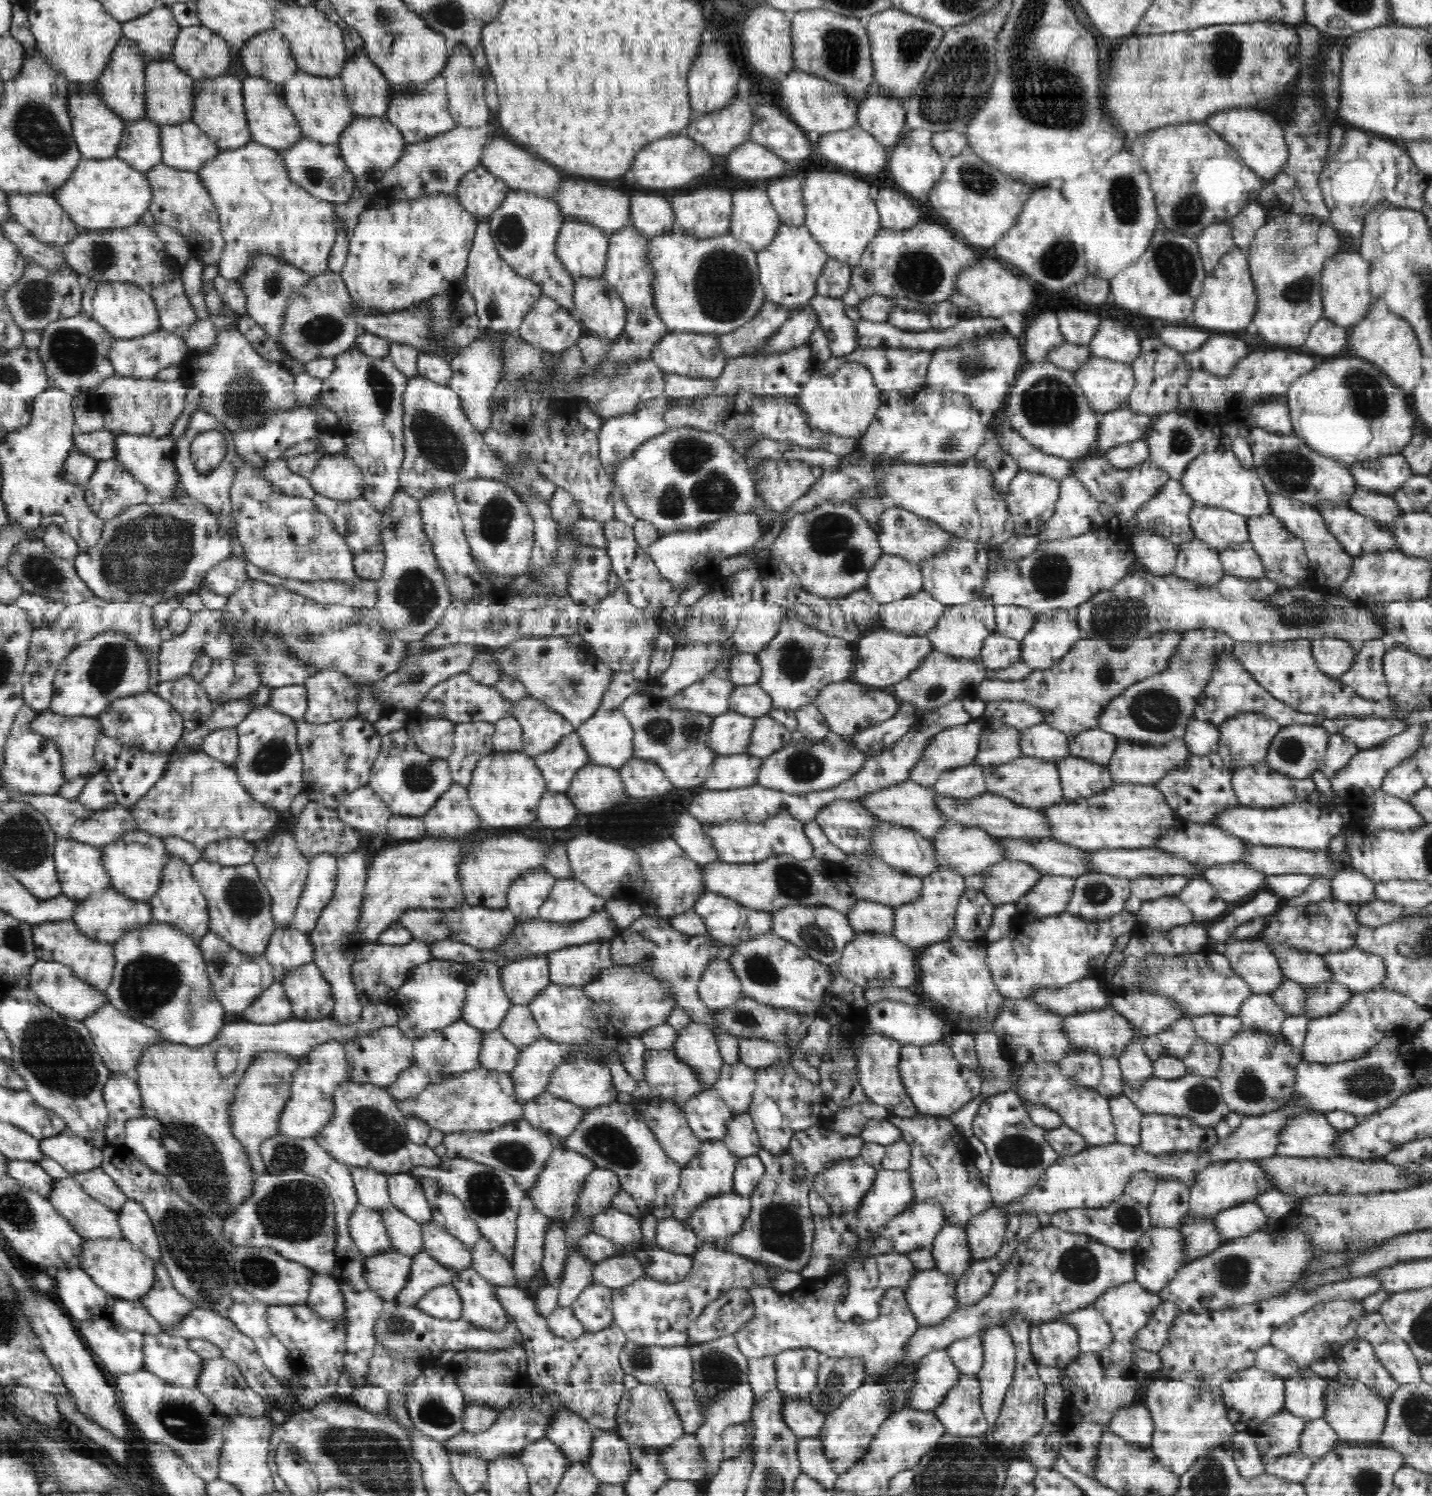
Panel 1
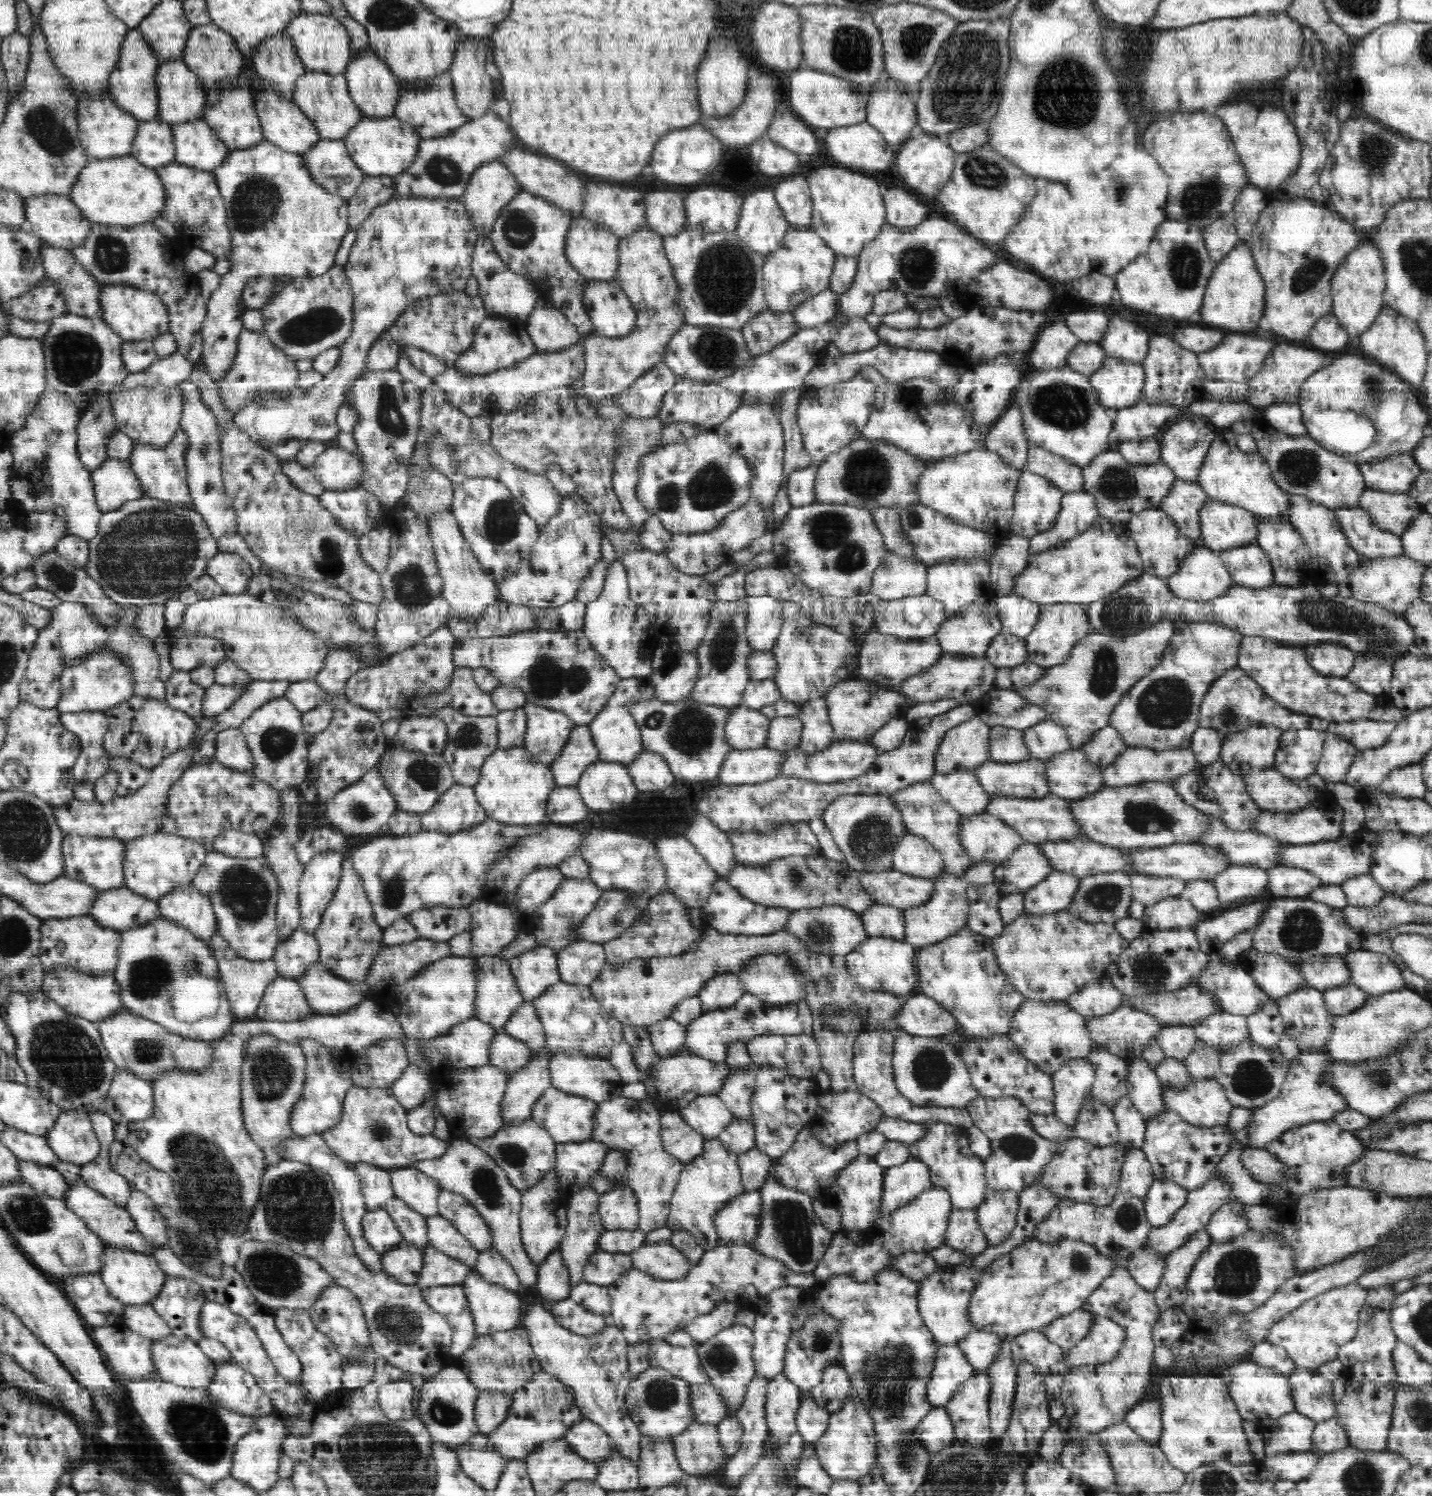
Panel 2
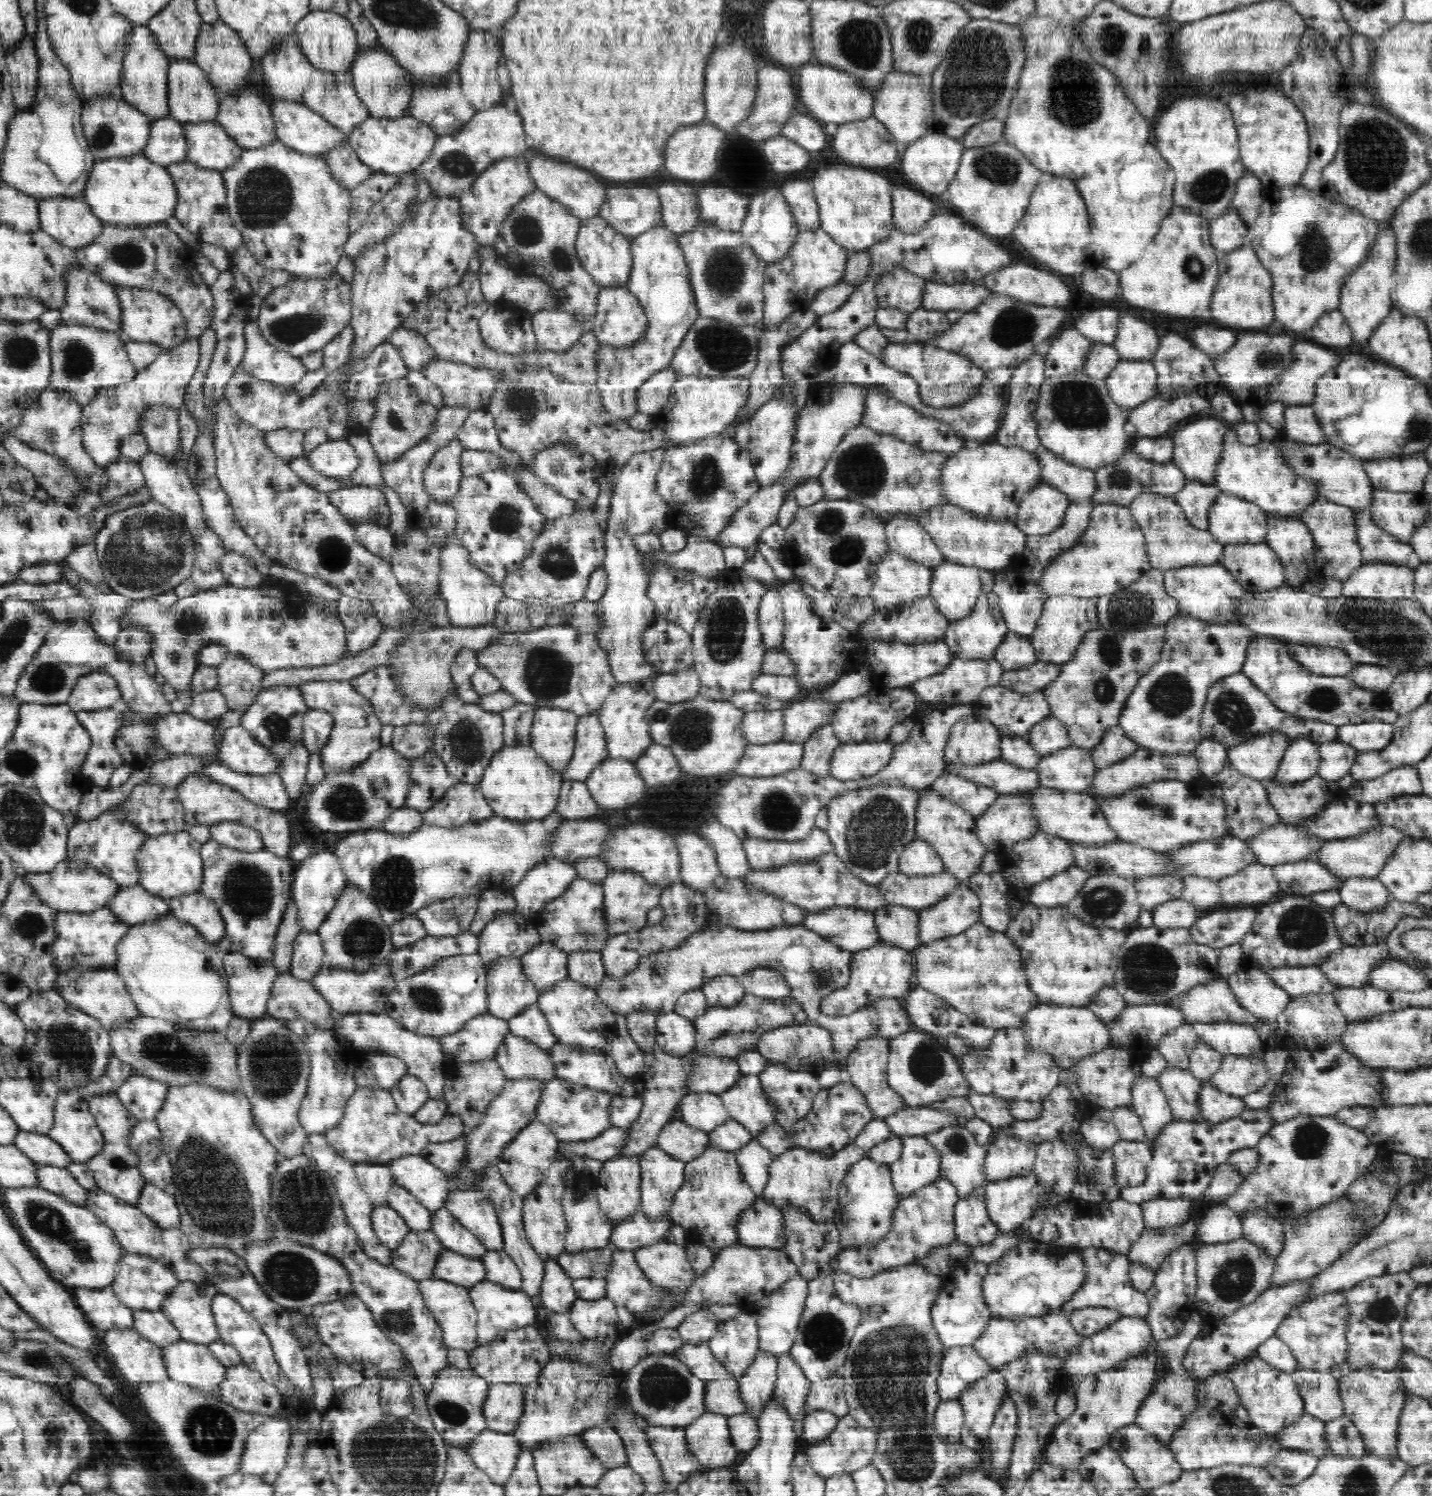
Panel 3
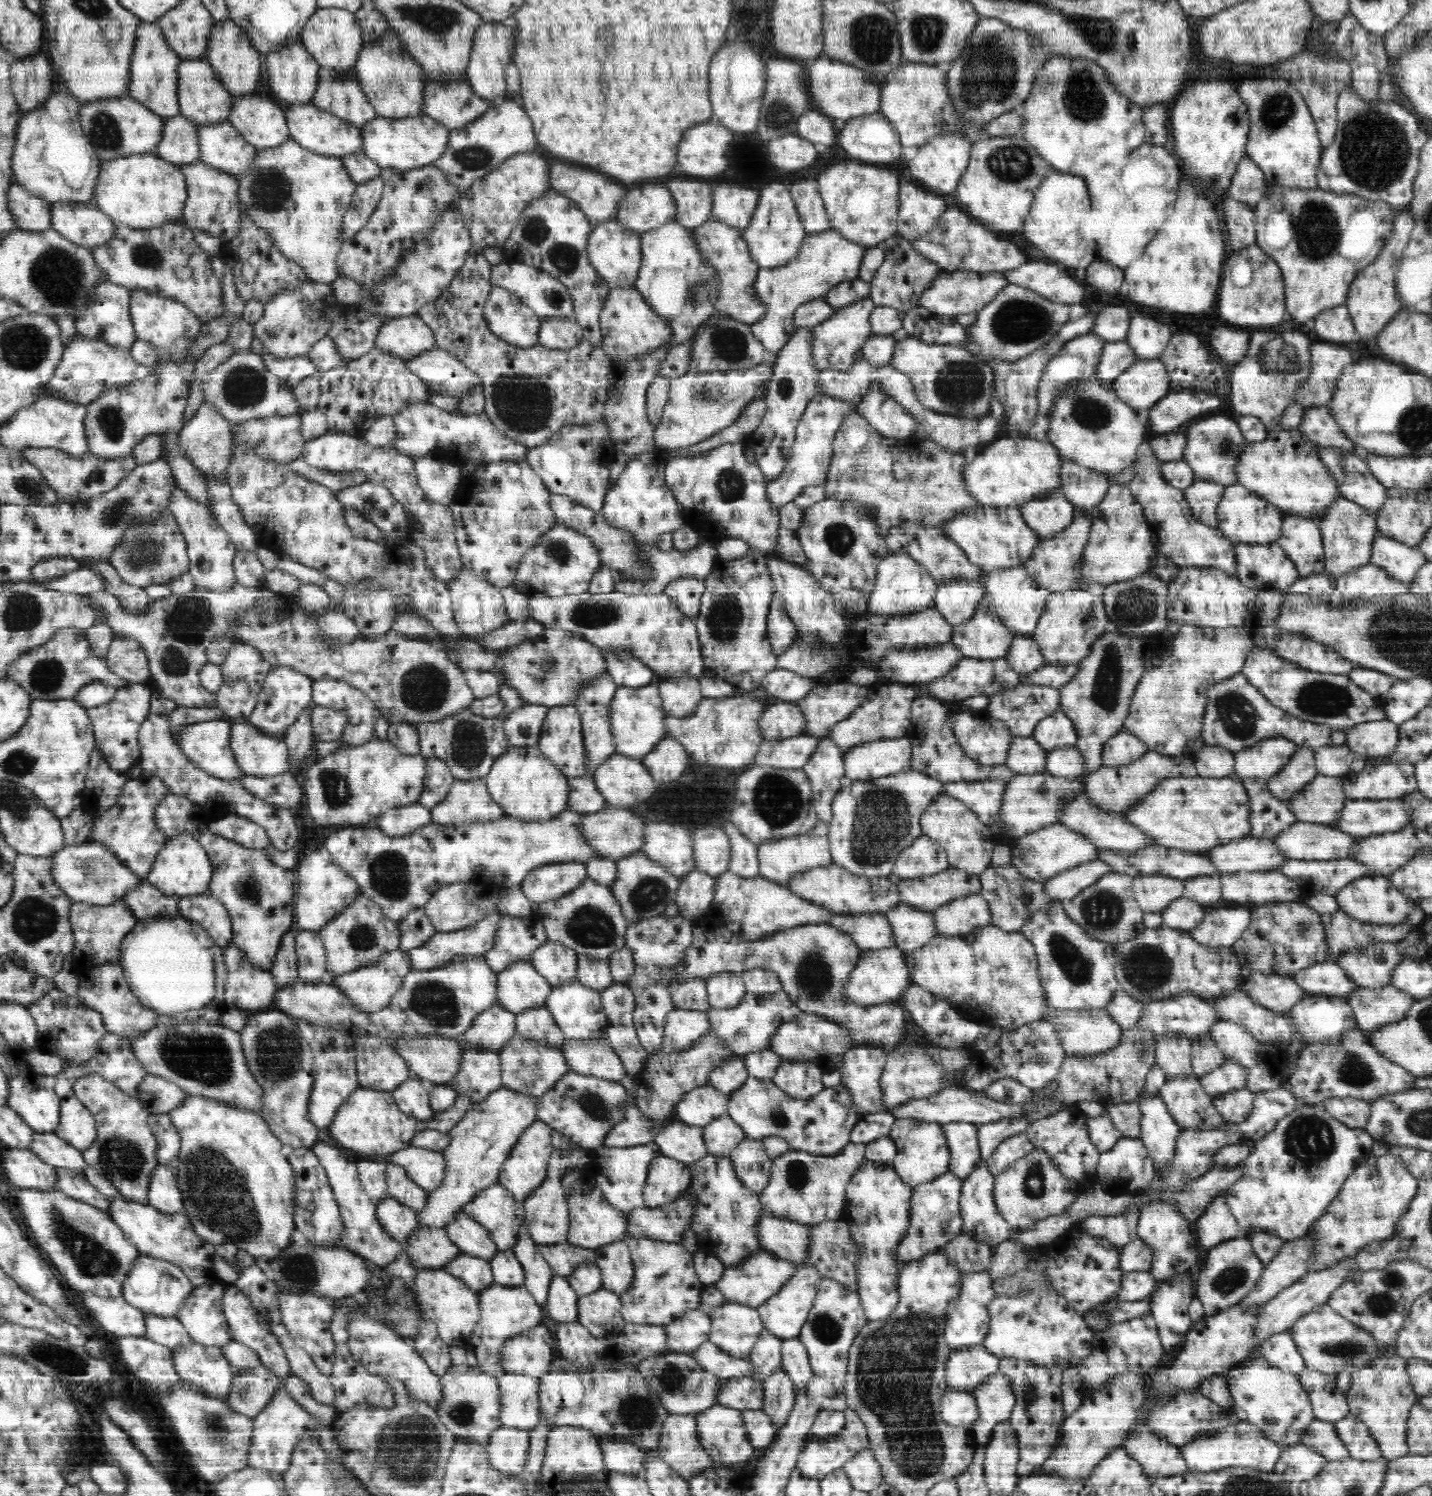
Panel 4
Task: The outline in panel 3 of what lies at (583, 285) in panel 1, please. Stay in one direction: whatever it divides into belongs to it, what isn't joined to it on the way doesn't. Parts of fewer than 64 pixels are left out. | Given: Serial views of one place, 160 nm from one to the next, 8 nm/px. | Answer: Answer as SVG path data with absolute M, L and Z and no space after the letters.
M626 286L602 287L596 302L596 318L593 333L600 345L606 344L618 350L638 343L641 336L648 330L648 318L636 296Z

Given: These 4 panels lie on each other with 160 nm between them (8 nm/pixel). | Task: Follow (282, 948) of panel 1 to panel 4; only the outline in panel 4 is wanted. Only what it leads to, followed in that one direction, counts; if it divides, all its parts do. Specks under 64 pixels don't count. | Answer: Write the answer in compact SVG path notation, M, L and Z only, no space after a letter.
M298 931L295 936L298 979L306 983L327 978L326 951L317 931Z

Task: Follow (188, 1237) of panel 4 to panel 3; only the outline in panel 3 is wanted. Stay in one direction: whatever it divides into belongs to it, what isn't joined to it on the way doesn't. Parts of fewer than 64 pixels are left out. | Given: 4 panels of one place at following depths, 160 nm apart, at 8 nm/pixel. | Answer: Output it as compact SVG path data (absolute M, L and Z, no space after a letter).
M100 1189L89 1192L86 1197L85 1207L114 1231L116 1241L120 1243L125 1253L145 1255L155 1259L160 1264L164 1264L171 1272L174 1272L174 1275L178 1277L178 1281L196 1283L206 1281L204 1269L200 1267L200 1264L188 1261L187 1253L192 1245L190 1245L188 1237L178 1227L164 1230L156 1226L156 1223L152 1222L136 1205L121 1201L114 1195Z

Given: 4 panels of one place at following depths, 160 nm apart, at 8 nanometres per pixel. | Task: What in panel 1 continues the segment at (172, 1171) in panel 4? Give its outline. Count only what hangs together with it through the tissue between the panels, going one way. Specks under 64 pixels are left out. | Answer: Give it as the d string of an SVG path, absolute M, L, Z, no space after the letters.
M127 1200L118 1210L123 1238L155 1262L161 1259L160 1243L153 1222L145 1208L135 1200Z

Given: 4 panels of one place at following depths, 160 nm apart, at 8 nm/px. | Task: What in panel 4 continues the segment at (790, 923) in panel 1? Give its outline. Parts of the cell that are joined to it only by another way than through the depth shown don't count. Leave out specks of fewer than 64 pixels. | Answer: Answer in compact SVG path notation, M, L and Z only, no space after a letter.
M836 913L836 916L826 923L850 936L862 952L896 947L892 927L882 913Z

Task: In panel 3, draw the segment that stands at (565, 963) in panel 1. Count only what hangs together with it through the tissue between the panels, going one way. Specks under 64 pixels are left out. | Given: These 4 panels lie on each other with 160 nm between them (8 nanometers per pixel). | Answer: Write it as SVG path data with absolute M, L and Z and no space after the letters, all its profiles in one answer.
M573 952L567 956L567 976L587 987L595 986L607 975L601 952Z

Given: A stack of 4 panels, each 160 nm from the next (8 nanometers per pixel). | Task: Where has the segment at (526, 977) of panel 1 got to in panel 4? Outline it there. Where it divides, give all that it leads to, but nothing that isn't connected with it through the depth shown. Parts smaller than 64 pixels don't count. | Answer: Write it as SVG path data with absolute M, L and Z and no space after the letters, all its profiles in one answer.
M546 941L531 954L530 963L552 986L575 980L578 953L558 942Z

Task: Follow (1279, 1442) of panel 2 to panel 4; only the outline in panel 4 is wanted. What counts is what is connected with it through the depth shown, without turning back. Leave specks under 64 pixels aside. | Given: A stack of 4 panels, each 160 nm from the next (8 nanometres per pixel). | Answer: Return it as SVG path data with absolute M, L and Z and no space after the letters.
M1315 1418L1302 1433L1299 1443L1315 1448L1328 1461L1350 1457L1347 1446L1337 1435L1335 1423Z

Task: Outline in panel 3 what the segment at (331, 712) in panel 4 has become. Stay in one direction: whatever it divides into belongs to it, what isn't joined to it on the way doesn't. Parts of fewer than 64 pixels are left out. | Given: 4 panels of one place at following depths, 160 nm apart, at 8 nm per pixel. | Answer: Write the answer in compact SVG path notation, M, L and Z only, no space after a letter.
M309 710L303 720L303 745L312 754L328 742L334 717L324 710Z

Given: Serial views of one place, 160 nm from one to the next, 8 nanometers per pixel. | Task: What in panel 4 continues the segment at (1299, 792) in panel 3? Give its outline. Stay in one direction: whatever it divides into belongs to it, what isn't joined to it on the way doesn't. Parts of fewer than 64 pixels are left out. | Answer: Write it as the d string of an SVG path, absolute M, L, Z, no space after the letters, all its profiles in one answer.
M1317 775L1287 802L1298 822L1331 825L1344 810L1347 797L1340 777Z

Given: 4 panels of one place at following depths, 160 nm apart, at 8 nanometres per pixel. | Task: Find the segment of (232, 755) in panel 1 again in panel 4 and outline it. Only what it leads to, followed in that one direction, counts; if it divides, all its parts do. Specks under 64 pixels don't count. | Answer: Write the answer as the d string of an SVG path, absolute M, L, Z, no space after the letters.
M248 722L232 723L230 744L244 775L278 776L290 773L286 743L278 737L260 733Z

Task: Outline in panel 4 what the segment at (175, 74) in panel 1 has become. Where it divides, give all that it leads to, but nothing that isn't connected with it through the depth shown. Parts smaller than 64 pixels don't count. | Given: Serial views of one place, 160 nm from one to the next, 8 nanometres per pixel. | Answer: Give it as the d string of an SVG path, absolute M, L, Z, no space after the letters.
M200 58L183 59L178 65L179 114L197 123L198 126L223 123L230 114L236 96L228 92L219 80L214 80L212 70L210 72L204 72L204 70L198 72L198 68L200 68Z

